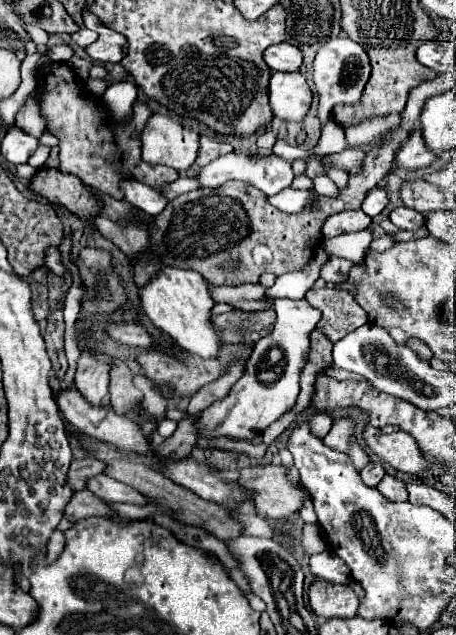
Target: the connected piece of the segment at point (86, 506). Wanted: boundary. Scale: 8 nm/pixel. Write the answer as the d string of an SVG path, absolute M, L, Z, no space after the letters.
M89 489L75 491L63 511L63 517L69 519L71 523L75 523L83 517L93 517L93 515L113 515L113 511L107 507L105 501L95 497Z

